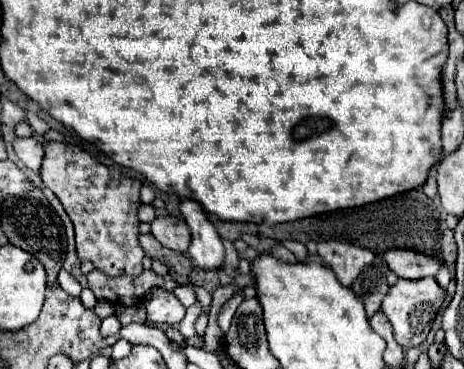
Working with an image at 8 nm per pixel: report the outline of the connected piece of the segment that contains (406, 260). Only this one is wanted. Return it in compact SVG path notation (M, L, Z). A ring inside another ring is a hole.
M401 248L387 250L381 256L387 262L389 270L393 270L399 278L405 278L405 280L419 280L425 276L435 276L443 264L441 258L431 258L431 256L423 256L419 252L401 250Z

